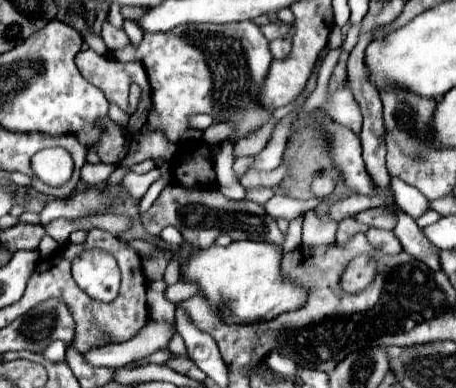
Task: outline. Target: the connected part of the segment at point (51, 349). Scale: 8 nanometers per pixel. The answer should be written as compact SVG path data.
M60 340L52 342L52 346L48 346L48 350L44 350L44 356L52 362L60 362L60 358L64 358L64 354L66 354L66 344Z

